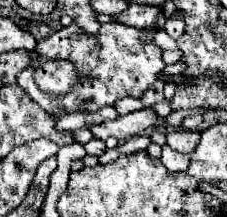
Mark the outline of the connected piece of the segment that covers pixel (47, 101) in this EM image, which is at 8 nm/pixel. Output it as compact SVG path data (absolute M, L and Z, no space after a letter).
M77 24L57 30L45 40L39 40L37 52L47 60L67 60L77 72L79 80L69 88L67 94L45 94L35 84L34 66L25 68L17 75L17 83L39 106L45 106L49 112L65 110L65 112L87 112L97 110L101 106L113 106L115 100L123 96L141 98L141 94L157 80L159 72L165 68L163 50L153 42L143 42L141 38L147 34L145 28L133 28L125 24L103 24L97 38L87 36Z

